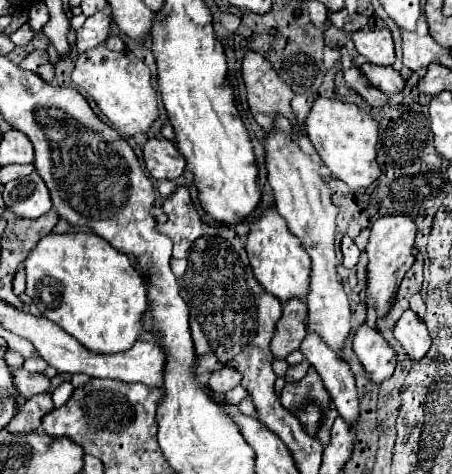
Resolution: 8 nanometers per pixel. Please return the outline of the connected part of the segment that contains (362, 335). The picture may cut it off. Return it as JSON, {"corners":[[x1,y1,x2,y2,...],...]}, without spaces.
{"corners":[[367,324,359,326,353,338,353,350,375,384,393,376,397,354,375,328,369,328]]}

